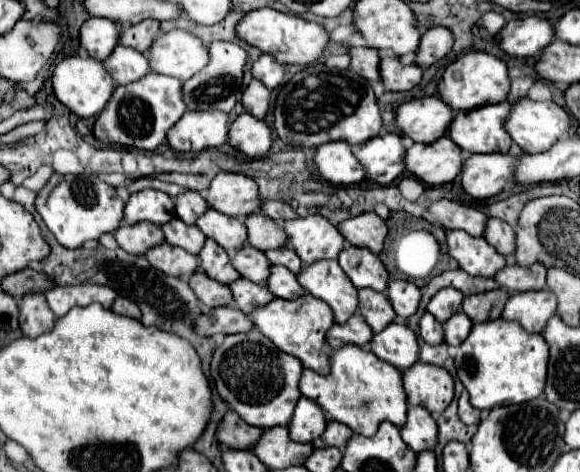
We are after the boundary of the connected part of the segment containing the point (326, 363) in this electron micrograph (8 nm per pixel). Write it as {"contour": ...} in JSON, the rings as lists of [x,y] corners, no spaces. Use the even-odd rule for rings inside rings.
{"contour":[[[312,294],[300,296],[296,300],[274,298],[270,304],[260,306],[252,314],[252,322],[258,330],[268,336],[282,352],[296,356],[304,368],[310,368],[318,374],[330,374],[330,354],[326,350],[326,330],[336,322],[334,312],[322,300]]]}

